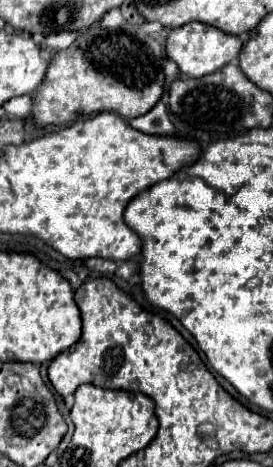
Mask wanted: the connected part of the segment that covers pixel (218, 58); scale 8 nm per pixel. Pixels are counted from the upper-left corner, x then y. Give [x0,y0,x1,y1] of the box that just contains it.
[166,21,242,77]

